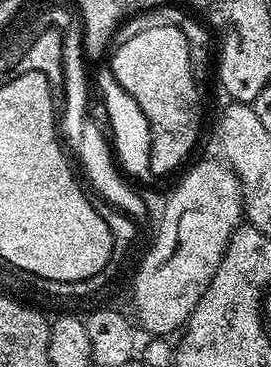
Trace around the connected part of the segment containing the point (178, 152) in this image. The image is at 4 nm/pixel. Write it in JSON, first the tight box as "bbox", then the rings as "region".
{"bbox":[110,25,200,178],"region":[[[162,25],[161,27],[149,27],[133,39],[122,42],[118,46],[119,50],[115,54],[110,54],[110,69],[121,87],[133,97],[134,102],[141,107],[145,119],[148,120],[149,131],[151,132],[151,154],[149,163],[156,178],[163,177],[166,173],[171,173],[191,152],[195,149],[195,144],[199,141],[199,89],[200,86],[195,80],[191,70],[191,60],[189,59],[189,43],[185,43],[185,35],[172,25]]]}

